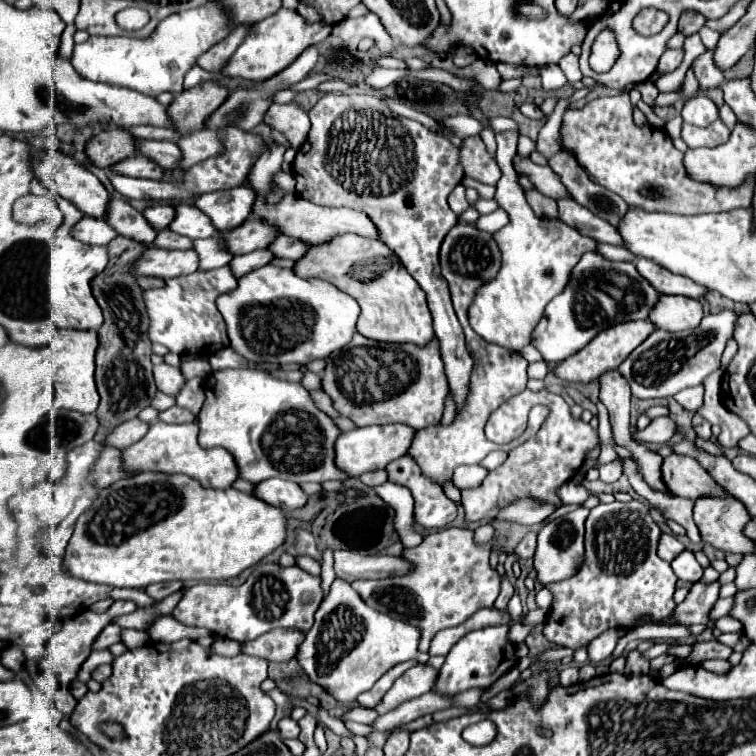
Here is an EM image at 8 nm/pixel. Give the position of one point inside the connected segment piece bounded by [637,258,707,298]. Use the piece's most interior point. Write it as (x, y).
(667, 282)

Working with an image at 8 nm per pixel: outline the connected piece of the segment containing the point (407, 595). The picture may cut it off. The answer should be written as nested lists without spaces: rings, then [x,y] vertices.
[[[447,528],[443,532],[433,532],[419,546],[403,548],[403,558],[413,564],[413,570],[405,576],[355,580],[351,586],[371,608],[417,626],[421,630],[419,650],[427,652],[431,638],[439,630],[463,624],[477,610],[491,608],[497,600],[501,578],[489,566],[489,552],[495,541],[494,534],[487,546],[477,546],[473,542],[473,532],[467,528]]]

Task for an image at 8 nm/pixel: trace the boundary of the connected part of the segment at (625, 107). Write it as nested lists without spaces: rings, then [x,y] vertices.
[[[625,92],[619,96],[595,98],[583,108],[567,108],[559,130],[559,142],[561,148],[573,152],[575,160],[593,182],[619,194],[627,204],[649,208],[649,212],[717,214],[749,208],[753,200],[755,180],[745,180],[745,188],[735,190],[689,180],[683,168],[683,154],[675,150],[671,138],[653,126],[637,128],[633,124],[633,106]]]

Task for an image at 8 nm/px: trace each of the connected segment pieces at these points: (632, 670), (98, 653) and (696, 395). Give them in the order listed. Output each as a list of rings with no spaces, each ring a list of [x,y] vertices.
[[[631,650],[627,654],[627,664],[625,664],[625,674],[633,674],[633,676],[639,676],[639,674],[649,674],[649,660],[639,652],[639,650]]]
[[[93,650],[91,656],[85,660],[85,664],[81,666],[81,672],[77,676],[77,680],[83,680],[83,682],[89,682],[91,680],[91,672],[101,666],[101,664],[111,664],[113,662],[113,654],[109,650]]]
[[[693,386],[693,388],[685,388],[681,392],[677,392],[673,396],[685,410],[697,412],[703,404],[703,386]]]

